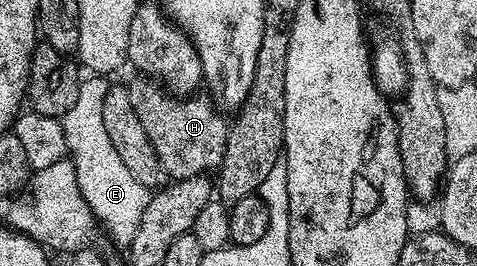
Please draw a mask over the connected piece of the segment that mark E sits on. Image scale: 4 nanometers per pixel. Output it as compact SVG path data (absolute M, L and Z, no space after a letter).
M91 74L78 84L76 102L72 109L61 117L68 157L74 162L76 181L80 185L80 193L84 201L94 211L95 216L110 230L116 242L129 245L136 229L140 225L140 217L144 217L144 209L148 209L151 188L140 185L124 161L116 154L116 145L112 145L108 137L108 129L104 129L104 97L109 93L112 83L109 78Z

